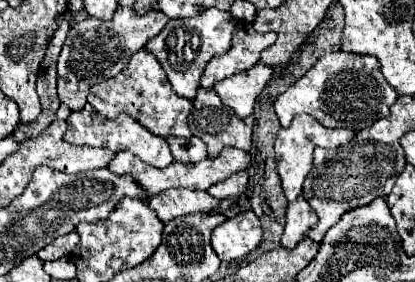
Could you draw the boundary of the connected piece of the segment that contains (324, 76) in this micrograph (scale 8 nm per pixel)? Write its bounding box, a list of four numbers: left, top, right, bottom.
[275,51,399,129]

